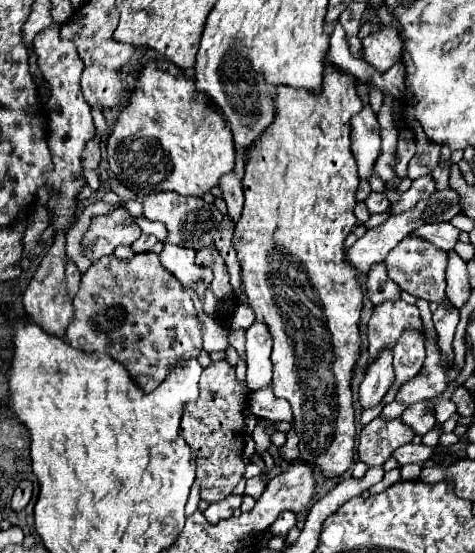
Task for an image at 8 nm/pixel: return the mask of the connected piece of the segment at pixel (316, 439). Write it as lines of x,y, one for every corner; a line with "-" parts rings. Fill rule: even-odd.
331,62
325,64
325,72
323,72
323,86
321,92
313,94
311,90
295,90
291,86
277,86
277,94
273,98
275,102
275,118
271,122
269,128
265,128
265,132
245,150
245,178
243,178
243,190
245,190
245,208
243,208
243,216
241,220
235,224
235,234
233,234
233,246
239,254
239,262
241,262
241,282
243,282
243,290
255,310
257,320
265,322
269,326
269,332
273,336
273,354
271,354
271,362
273,362
273,392
279,398
285,398
291,408
293,408
293,428
299,436
299,450
301,450
301,460
311,464
311,466
319,466
323,470
323,476
333,478
333,476
341,476
353,462
353,444
355,444
355,416
353,416
353,392
351,392
351,370
353,364
359,356
359,312
361,312
361,304
363,304
363,294
361,294
361,286
357,282
357,274
355,270
347,264
345,260
345,252
343,252
343,242
347,238
347,234
353,232
355,228
355,192
359,186
359,176
357,176
357,162
351,154
351,118
355,114
359,114
359,110
363,110
361,98
357,94
357,78
351,74
341,72
337,66
333,66

